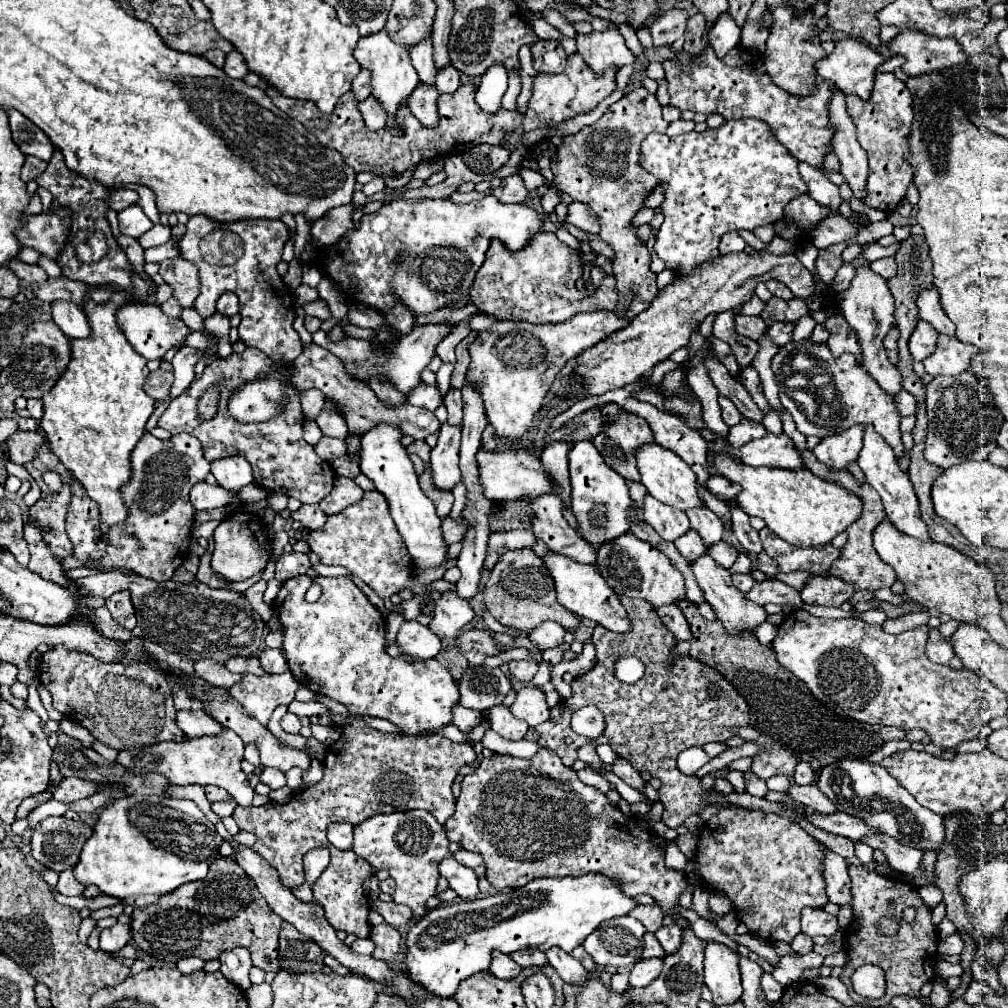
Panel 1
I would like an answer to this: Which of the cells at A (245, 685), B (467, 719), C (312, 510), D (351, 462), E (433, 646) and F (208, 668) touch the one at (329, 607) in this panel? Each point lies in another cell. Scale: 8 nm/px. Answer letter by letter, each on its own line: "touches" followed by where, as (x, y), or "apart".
A: touches (294, 677)
B: touches (451, 712)
C: apart
D: apart
E: touches (417, 660)
F: apart

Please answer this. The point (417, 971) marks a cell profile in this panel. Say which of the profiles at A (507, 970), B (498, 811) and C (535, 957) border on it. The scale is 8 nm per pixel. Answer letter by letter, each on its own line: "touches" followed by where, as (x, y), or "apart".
A: touches (497, 951)
B: touches (577, 876)
C: touches (527, 949)

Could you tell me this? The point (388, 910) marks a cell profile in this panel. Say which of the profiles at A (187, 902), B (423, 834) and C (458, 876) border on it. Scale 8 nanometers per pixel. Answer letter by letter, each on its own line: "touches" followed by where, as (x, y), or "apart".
A: apart
B: touches (405, 905)
C: apart

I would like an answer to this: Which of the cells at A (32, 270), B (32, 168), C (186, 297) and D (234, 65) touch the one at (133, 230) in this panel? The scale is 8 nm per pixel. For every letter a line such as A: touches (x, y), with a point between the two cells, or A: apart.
A: apart
B: apart
C: apart
D: apart

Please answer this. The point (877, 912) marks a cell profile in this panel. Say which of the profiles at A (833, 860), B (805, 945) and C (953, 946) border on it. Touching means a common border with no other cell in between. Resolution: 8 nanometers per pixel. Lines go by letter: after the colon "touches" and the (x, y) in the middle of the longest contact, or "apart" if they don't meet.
A: touches (850, 883)
B: apart
C: touches (937, 946)

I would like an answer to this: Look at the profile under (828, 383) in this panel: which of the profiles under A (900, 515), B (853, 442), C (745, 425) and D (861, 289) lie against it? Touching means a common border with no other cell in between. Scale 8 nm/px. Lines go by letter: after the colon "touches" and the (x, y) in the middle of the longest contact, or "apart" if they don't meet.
A: touches (883, 439)
B: touches (843, 430)
C: apart
D: touches (875, 381)

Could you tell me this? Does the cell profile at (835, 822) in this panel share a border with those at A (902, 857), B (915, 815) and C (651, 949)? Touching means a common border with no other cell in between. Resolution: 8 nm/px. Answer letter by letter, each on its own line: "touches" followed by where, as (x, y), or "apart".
A: touches (870, 834)
B: touches (862, 819)
C: apart

